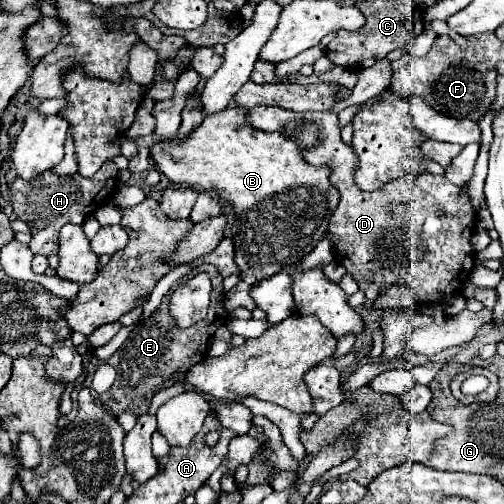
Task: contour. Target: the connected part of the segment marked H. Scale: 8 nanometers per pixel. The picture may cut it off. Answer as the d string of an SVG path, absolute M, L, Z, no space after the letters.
M105 164L99 176L93 176L93 178L83 178L79 174L55 176L53 172L43 172L41 176L37 176L37 180L31 180L29 184L25 184L23 180L15 180L11 186L13 212L19 220L31 226L31 242L29 242L31 252L43 254L43 256L57 254L59 230L69 222L81 224L87 218L87 214L91 216L99 206L107 204L111 196L115 194L117 172L119 170L115 164Z

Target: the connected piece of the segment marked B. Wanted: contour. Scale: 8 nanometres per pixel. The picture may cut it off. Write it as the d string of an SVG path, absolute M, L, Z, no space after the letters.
M235 106L205 116L201 126L183 140L157 140L149 152L155 166L173 184L187 184L197 190L223 190L223 198L227 196L225 200L233 208L235 222L231 226L231 238L235 246L235 264L239 266L239 284L225 296L227 312L237 306L253 310L255 302L249 296L249 288L307 256L327 230L329 216L339 200L337 190L333 192L333 186L329 184L329 172L325 172L325 168L305 162L299 144L289 140L283 132L261 132L249 128L245 124L245 112L245 108Z

